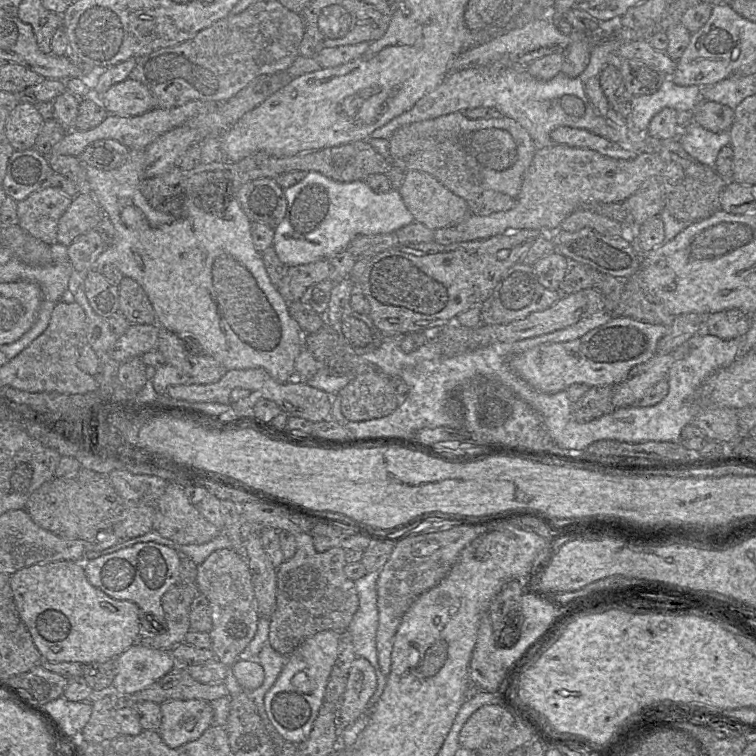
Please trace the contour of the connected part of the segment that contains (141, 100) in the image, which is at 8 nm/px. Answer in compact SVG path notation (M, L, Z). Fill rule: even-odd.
M131 77L111 86L96 98L99 98L109 115L131 117L156 108L156 101L150 90Z

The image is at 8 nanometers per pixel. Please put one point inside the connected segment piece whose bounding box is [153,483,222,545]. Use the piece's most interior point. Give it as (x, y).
(176, 518)

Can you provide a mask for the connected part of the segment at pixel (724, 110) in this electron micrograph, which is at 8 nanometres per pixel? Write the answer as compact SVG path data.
M702 101L693 110L693 120L714 133L730 130L733 118L732 108L713 101Z

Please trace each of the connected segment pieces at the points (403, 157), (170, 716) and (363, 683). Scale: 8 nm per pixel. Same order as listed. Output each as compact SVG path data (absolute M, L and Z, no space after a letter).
M454 112L403 126L395 131L388 142L394 165L403 172L422 171L428 173L454 195L465 201L476 199L486 190L501 192L515 199L520 192L524 174L538 148L529 134L509 117L469 119L462 112Z
M200 699L166 701L161 704L161 713L158 732L172 749L198 739L213 725L212 706Z
M356 656L350 666L346 688L338 705L338 730L367 713L369 700L376 688L374 667L367 659Z

